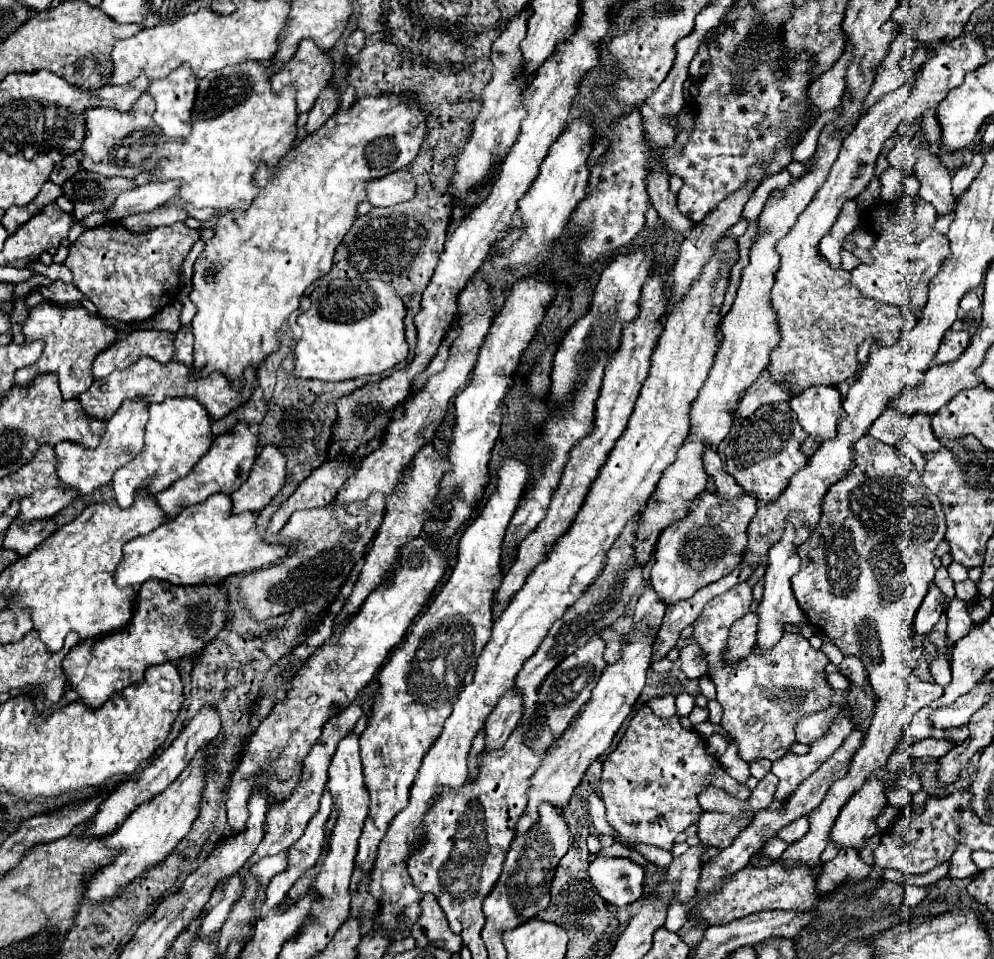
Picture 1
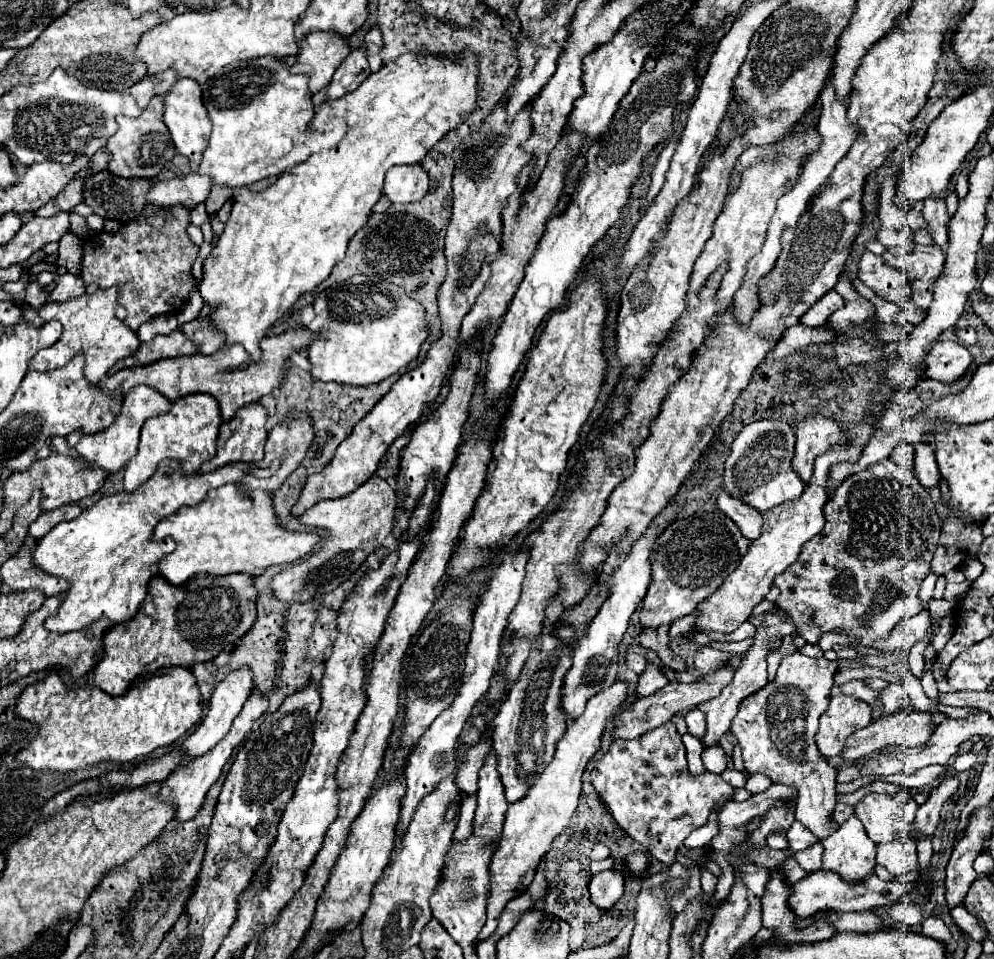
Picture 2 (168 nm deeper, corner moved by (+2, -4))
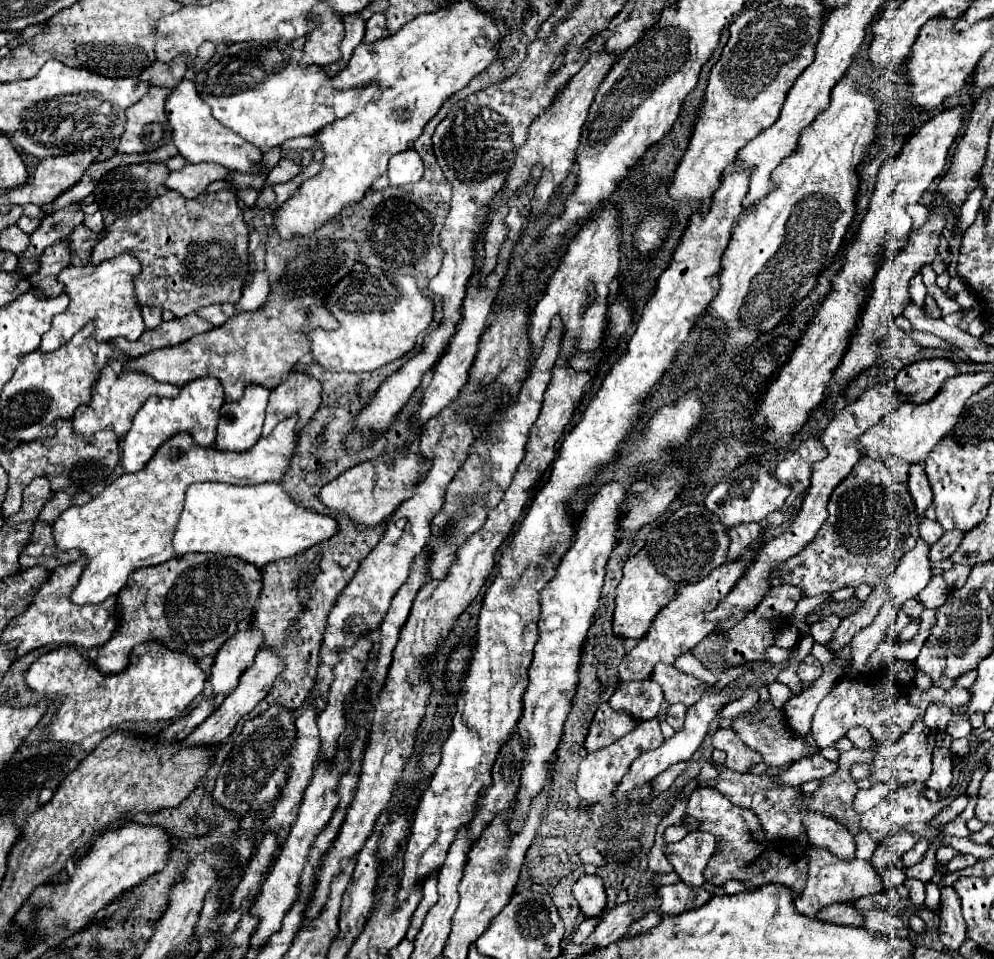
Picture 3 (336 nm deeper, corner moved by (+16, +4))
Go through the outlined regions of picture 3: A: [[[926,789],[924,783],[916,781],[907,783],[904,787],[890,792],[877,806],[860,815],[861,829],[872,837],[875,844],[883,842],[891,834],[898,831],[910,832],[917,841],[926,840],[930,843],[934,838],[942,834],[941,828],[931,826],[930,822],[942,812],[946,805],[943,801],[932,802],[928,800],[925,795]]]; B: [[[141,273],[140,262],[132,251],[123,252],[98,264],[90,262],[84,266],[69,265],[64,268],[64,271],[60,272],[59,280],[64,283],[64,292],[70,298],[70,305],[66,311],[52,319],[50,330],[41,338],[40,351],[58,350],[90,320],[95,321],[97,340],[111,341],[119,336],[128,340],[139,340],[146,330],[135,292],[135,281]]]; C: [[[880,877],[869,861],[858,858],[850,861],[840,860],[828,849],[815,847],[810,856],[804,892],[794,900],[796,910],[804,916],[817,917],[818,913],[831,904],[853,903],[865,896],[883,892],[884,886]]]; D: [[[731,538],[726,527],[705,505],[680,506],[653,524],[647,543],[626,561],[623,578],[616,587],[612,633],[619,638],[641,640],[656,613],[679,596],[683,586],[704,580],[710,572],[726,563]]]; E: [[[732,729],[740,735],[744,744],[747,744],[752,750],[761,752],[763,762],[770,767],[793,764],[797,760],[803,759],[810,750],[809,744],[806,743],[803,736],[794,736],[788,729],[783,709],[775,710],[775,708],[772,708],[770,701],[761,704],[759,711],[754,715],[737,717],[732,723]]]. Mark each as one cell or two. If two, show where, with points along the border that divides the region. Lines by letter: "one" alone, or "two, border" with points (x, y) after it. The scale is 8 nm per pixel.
A: one
B: one
C: one
D: one
E: one

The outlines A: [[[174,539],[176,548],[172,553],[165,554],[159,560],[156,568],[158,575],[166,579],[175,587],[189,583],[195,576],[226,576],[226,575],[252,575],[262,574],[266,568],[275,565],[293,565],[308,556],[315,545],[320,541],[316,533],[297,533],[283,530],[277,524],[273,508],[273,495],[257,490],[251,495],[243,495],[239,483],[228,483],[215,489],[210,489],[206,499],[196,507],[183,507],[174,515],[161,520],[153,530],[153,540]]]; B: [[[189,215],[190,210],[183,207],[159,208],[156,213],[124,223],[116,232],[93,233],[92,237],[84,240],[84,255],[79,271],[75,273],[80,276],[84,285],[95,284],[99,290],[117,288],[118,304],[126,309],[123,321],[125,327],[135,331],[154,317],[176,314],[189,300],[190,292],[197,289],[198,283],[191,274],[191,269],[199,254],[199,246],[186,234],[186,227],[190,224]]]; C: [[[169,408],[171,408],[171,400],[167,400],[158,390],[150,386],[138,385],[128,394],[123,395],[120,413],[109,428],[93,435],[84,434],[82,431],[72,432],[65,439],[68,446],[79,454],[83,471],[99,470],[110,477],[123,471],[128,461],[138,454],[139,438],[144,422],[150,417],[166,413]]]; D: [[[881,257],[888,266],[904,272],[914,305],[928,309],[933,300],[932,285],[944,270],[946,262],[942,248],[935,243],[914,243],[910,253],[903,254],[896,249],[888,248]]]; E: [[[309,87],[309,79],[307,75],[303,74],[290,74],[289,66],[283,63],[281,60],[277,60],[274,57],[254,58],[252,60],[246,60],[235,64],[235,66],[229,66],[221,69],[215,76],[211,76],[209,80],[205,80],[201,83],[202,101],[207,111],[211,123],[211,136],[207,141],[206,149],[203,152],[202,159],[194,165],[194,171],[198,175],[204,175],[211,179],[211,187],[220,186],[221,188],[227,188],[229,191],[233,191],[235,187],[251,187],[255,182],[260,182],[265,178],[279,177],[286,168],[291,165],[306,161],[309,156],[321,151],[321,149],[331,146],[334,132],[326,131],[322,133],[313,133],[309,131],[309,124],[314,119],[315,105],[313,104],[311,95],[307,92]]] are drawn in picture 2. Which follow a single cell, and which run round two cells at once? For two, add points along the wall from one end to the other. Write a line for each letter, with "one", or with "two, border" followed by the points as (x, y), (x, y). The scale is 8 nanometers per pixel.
A: one
B: one
C: one
D: one
E: one

